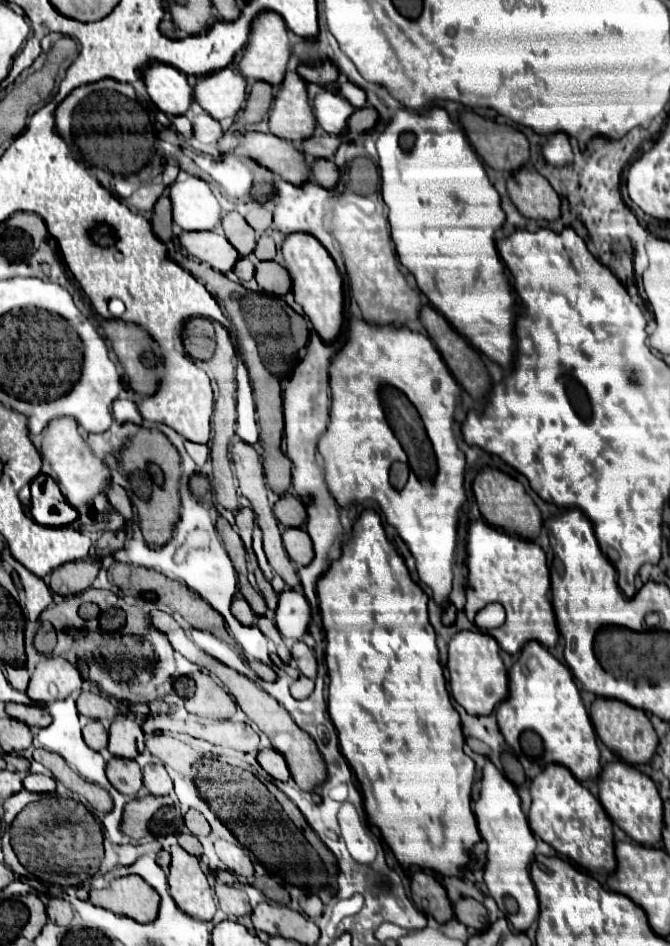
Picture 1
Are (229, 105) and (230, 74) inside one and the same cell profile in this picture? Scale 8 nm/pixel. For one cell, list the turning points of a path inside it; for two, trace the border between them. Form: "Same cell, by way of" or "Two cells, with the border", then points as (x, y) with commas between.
Same cell, by way of (222, 89)

